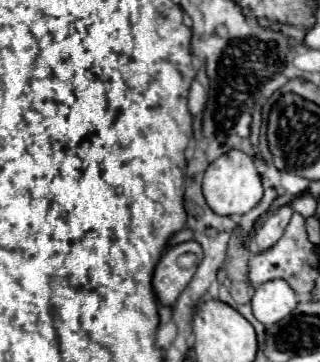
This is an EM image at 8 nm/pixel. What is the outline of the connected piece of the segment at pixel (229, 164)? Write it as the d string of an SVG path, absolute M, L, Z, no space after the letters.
M233 149L233 151L223 153L219 159L215 159L205 171L203 195L209 203L209 207L217 215L245 215L245 213L249 213L263 197L263 183L261 183L261 175L255 167L253 155Z

